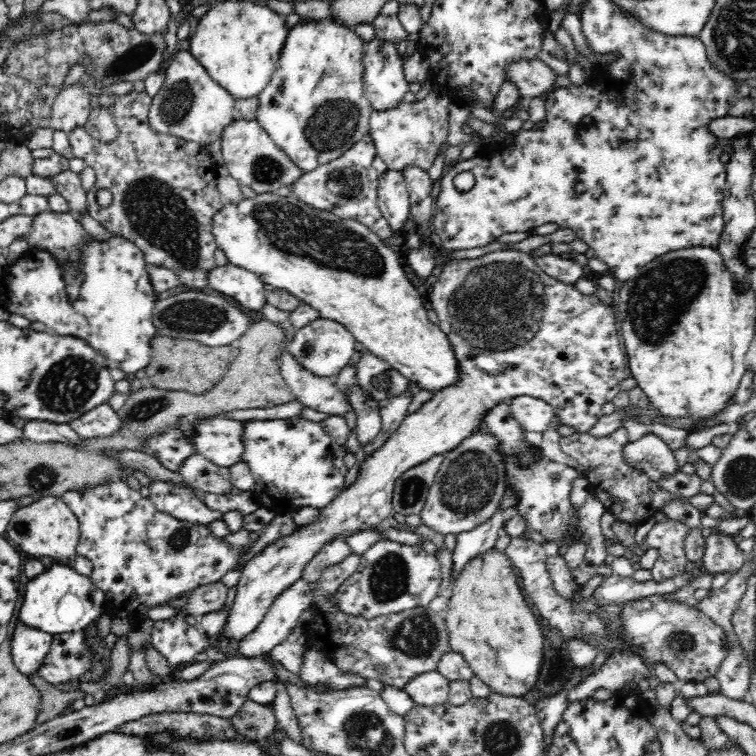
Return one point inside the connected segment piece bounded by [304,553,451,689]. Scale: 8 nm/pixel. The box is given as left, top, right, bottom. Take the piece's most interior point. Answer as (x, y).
(393, 648)

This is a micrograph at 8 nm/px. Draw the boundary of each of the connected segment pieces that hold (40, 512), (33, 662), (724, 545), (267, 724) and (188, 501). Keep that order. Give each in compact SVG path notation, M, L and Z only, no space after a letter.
M48 495L16 510L7 523L5 535L31 558L48 556L63 561L76 557L76 546L80 542L80 523L61 496Z
M19 619L15 626L10 648L14 664L22 674L36 676L38 668L50 652L53 635L26 626Z
M719 532L706 537L706 550L701 559L710 573L733 575L742 568L744 557L732 536Z
M246 699L229 719L242 736L255 742L271 736L276 727L271 705L258 704L250 699Z
M152 479L149 484L149 491L149 498L152 499L156 509L178 520L201 525L210 524L210 522L214 522L214 520L223 520L223 514L220 511L210 510L206 504L204 504L203 499L194 493L196 490L186 482L172 483L170 481Z

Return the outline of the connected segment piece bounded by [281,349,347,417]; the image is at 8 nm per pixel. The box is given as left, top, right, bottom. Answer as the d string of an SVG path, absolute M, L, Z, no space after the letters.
M287 349L281 355L281 374L304 406L325 412L328 416L344 417L346 414L346 398L334 384L334 379L312 375L302 365L298 365Z

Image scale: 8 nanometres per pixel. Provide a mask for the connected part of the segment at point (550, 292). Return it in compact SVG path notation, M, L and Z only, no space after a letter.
M503 249L473 259L452 259L444 266L432 288L427 293L428 300L438 314L438 327L452 345L460 376L453 385L441 388L418 410L407 415L382 447L370 456L364 456L356 481L342 488L328 506L320 508L320 516L312 524L299 526L290 536L278 538L244 564L234 602L218 636L223 643L233 647L256 630L278 594L302 578L305 566L323 544L375 528L392 517L395 480L406 470L434 455L443 455L460 446L476 432L488 410L496 404L508 403L518 395L540 398L554 407L554 416L562 425L573 427L577 433L587 433L602 416L602 406L621 391L618 384L631 378L627 353L624 346L620 346L614 306L604 305L596 295L586 296L574 286L552 278L532 260L528 252Z

